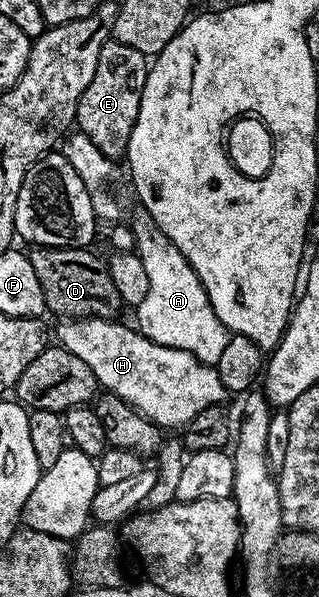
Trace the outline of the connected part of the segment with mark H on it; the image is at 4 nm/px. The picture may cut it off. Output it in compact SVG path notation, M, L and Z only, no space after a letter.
M89 316L86 320L63 319L58 328L57 343L67 348L76 358L81 358L87 364L88 370L92 370L95 381L105 391L124 398L133 406L141 416L146 416L154 424L163 430L175 428L181 429L192 422L200 410L208 410L208 406L222 404L227 399L226 388L220 382L220 374L217 367L212 364L202 364L188 350L176 350L172 346L160 346L149 340L146 335L138 331L137 327L126 324L117 324L117 319L101 320L95 316Z

